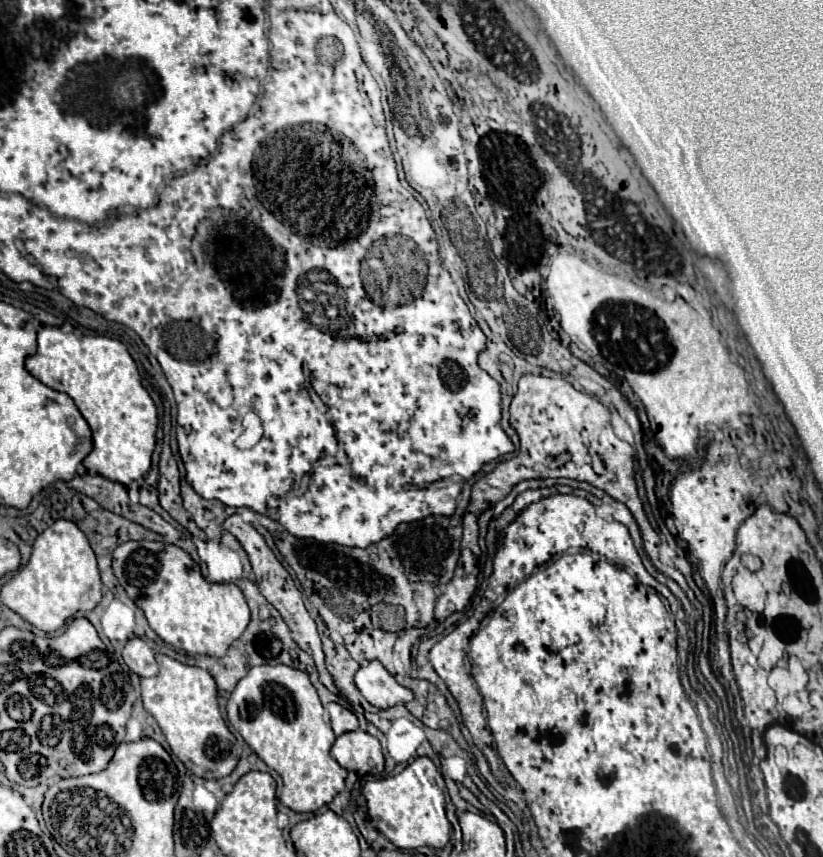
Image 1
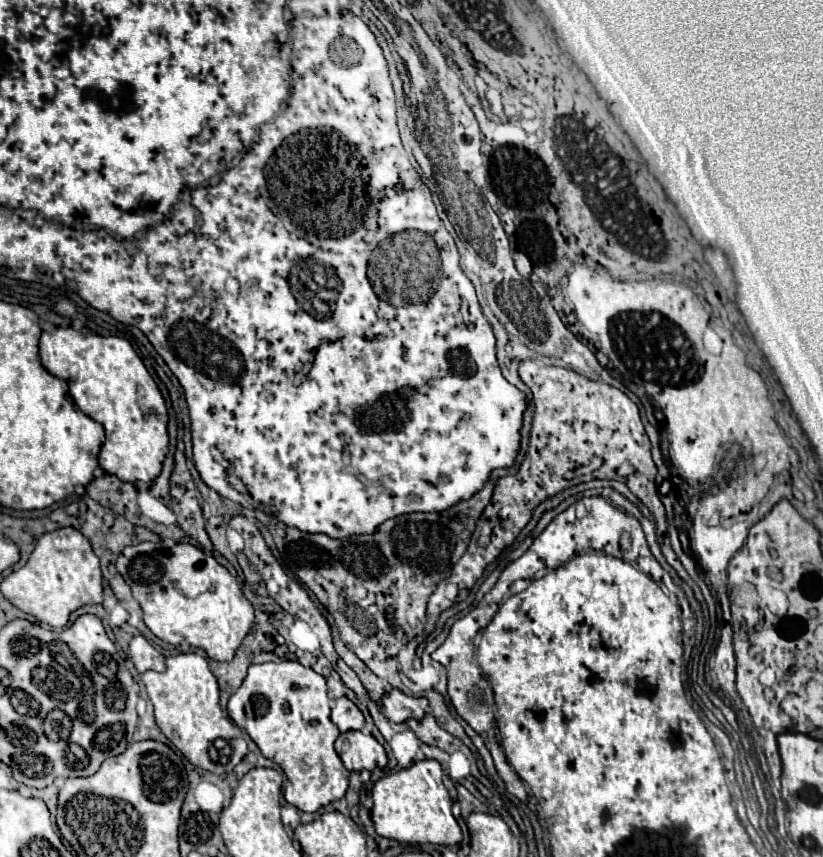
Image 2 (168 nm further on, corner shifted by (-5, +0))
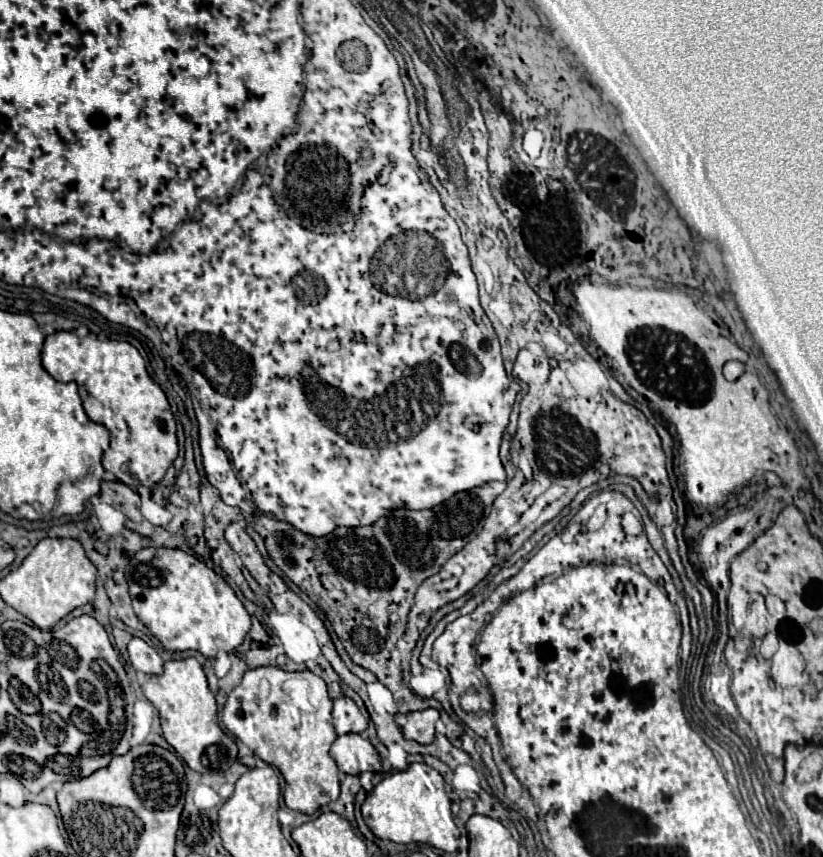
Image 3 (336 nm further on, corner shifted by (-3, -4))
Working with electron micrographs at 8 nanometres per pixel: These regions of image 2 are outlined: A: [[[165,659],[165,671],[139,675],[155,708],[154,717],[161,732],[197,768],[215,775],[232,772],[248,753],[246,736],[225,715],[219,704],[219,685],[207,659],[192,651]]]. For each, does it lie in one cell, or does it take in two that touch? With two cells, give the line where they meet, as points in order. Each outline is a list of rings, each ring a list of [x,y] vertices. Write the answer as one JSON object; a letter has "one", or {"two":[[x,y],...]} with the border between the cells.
{"A":"one"}

